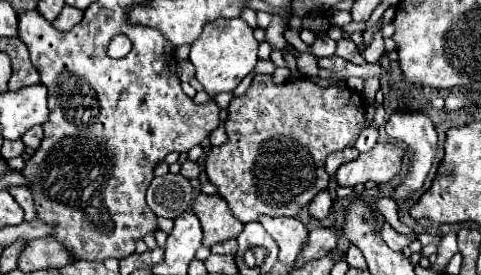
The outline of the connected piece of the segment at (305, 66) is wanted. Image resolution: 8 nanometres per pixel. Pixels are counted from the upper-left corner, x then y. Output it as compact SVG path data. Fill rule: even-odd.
M294 53L298 70L302 75L315 77L318 75L318 58L311 53Z

